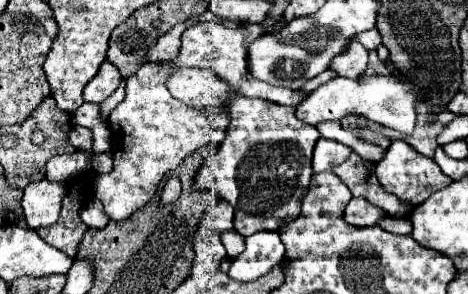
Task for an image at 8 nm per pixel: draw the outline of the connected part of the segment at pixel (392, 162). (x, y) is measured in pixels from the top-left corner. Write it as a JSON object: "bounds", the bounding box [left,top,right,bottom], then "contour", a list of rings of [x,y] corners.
{"bounds":[376,141,452,205],"contour":[[[394,141],[390,143],[386,157],[376,165],[376,177],[380,187],[390,193],[396,195],[400,201],[408,201],[408,205],[420,205],[422,201],[426,201],[432,193],[448,187],[452,183],[450,177],[444,177],[444,173],[440,173],[440,167],[430,159],[420,155],[418,151],[414,151],[408,143],[404,141]]]}

